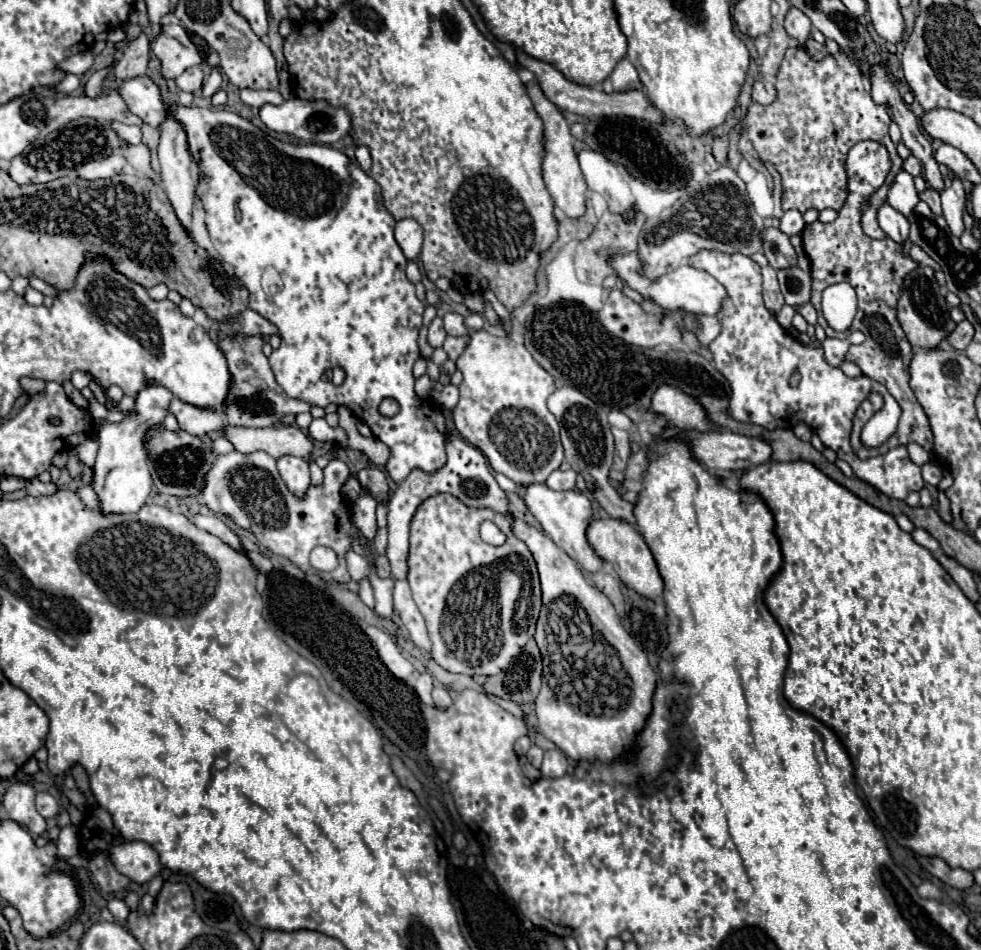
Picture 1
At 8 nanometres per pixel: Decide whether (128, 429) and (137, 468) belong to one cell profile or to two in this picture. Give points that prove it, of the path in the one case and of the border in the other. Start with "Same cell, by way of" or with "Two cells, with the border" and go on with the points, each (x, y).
Same cell, by way of (126, 449)

